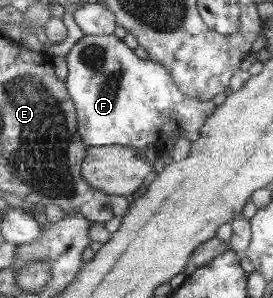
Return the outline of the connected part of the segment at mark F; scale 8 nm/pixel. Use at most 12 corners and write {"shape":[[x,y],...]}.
{"shape":[[115,35],[83,36],[66,85],[89,147],[154,160],[218,106]]}

